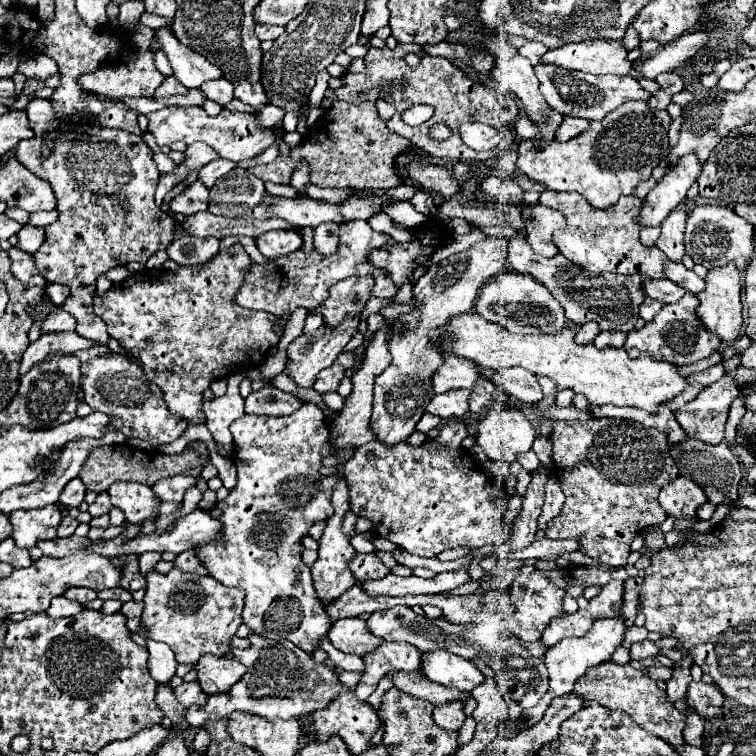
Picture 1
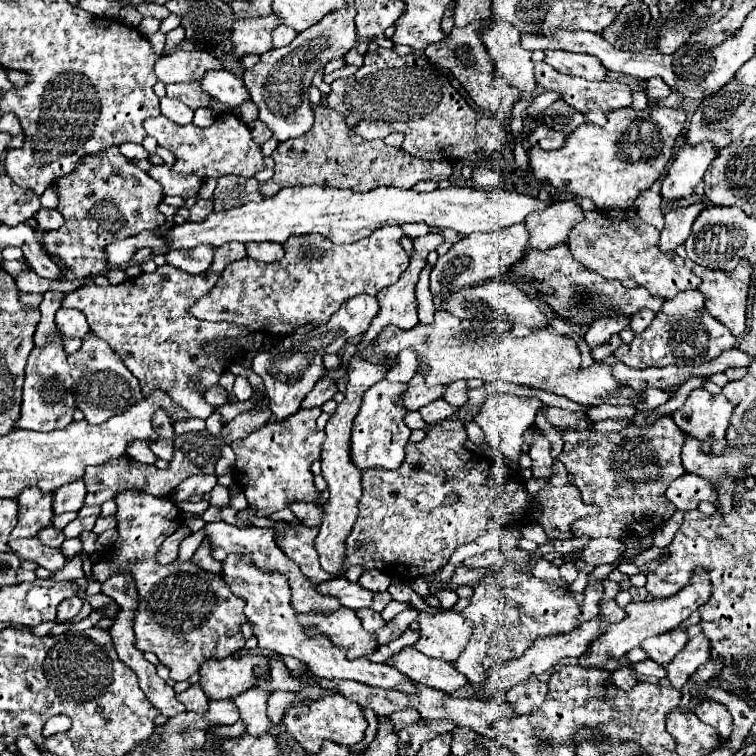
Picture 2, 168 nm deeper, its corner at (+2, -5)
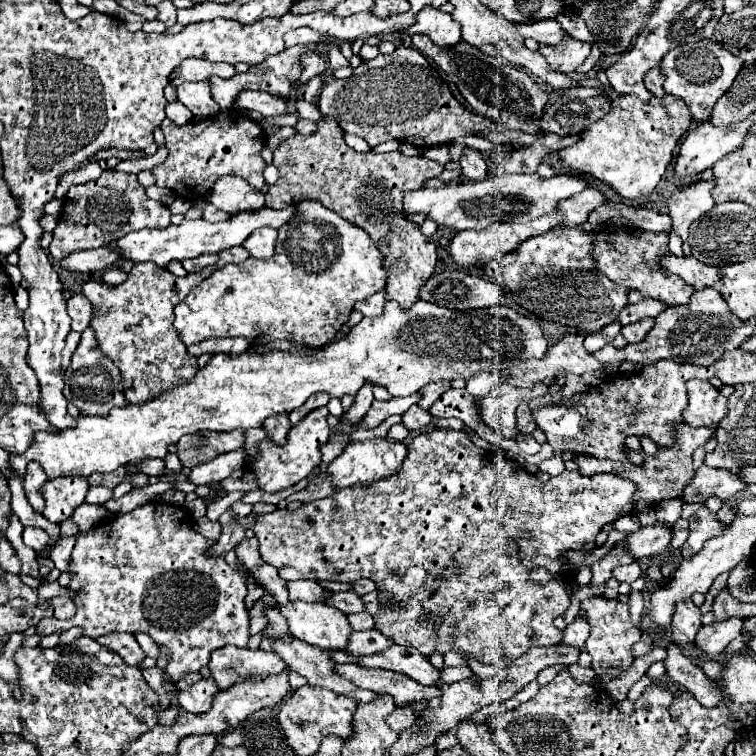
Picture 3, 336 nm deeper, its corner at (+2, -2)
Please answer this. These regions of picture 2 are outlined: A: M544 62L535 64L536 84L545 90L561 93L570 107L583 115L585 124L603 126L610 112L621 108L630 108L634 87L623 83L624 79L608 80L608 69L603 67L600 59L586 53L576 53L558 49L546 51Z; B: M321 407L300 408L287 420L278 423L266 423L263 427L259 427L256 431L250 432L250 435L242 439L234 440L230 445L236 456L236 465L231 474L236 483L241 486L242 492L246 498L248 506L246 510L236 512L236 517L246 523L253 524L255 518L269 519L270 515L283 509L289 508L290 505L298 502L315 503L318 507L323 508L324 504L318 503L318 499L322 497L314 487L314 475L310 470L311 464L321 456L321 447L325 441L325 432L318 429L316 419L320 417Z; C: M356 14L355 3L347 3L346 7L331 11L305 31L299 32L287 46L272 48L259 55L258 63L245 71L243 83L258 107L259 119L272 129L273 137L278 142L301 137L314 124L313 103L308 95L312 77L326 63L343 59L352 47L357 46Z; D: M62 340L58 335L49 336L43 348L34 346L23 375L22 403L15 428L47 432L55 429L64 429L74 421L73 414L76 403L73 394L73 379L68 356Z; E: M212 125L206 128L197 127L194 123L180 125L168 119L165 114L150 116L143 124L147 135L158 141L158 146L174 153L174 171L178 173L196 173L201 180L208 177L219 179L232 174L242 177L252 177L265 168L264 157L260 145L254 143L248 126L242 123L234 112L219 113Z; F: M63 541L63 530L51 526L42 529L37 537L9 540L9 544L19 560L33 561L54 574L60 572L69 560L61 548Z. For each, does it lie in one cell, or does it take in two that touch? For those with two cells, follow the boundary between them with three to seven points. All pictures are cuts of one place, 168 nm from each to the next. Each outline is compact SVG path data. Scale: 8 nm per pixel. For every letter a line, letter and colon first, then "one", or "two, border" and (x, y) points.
A: two, border (544, 62), (566, 74), (577, 75), (595, 81), (607, 79)
B: one
C: one
D: one
E: one
F: two, border (37, 535), (42, 542), (49, 546), (60, 548)

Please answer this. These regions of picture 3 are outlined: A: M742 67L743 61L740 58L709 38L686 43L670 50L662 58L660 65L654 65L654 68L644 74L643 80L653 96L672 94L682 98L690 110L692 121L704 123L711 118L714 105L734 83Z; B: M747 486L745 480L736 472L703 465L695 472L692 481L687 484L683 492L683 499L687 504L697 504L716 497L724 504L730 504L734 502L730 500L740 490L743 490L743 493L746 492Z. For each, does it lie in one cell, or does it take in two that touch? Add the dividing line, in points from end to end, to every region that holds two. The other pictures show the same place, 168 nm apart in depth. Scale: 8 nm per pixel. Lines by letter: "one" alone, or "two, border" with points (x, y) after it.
A: two, border (660, 65), (665, 76), (662, 86), (666, 93)
B: one

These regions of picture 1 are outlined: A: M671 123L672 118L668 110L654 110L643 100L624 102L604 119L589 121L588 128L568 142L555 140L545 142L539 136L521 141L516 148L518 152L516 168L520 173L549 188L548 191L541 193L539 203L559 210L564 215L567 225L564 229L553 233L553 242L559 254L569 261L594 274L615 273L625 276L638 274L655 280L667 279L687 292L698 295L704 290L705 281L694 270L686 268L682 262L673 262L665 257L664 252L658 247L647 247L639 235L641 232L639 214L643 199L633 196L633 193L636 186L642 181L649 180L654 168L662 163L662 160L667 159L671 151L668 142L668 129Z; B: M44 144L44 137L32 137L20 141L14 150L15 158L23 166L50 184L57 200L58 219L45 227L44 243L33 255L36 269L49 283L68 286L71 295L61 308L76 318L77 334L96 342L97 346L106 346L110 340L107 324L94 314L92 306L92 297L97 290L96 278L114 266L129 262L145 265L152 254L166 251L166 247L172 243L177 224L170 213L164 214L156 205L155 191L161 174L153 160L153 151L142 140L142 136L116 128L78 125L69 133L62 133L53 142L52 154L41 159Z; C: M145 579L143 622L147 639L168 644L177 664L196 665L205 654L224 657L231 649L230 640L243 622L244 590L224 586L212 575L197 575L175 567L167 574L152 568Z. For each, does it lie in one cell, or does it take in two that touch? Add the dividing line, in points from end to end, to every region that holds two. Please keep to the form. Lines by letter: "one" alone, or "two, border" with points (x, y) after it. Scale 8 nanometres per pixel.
A: two, border (549, 190), (575, 191), (593, 207), (598, 208), (612, 205), (622, 195), (632, 195)
B: one
C: one

